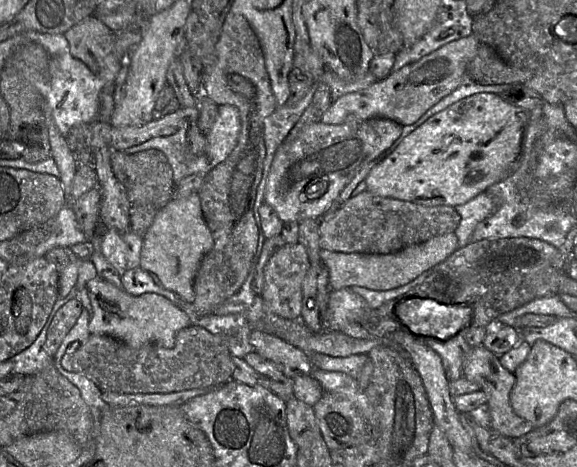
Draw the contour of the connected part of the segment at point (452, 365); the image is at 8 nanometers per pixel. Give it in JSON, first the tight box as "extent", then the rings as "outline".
{"extent":[423,332,471,381],"outline":[[[461,332],[446,341],[424,336],[423,342],[440,356],[448,379],[455,381],[463,377],[463,360],[471,347]]]}

